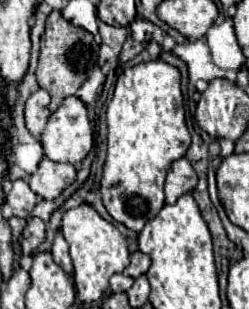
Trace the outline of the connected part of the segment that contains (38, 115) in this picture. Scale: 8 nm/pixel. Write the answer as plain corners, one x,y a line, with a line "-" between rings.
39,89
25,103
25,123
27,123
27,129
31,131
31,135
41,137
49,115
51,115
49,93
45,89

